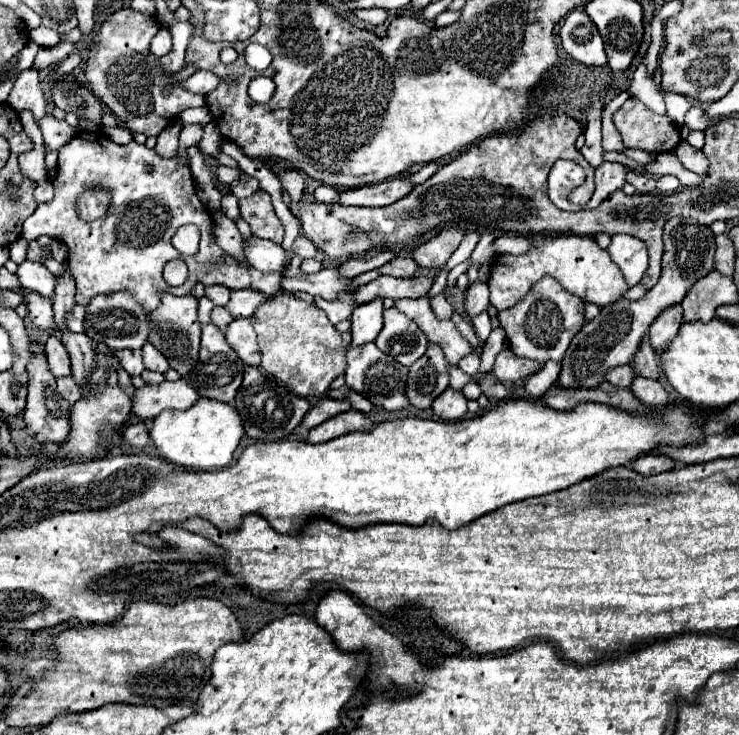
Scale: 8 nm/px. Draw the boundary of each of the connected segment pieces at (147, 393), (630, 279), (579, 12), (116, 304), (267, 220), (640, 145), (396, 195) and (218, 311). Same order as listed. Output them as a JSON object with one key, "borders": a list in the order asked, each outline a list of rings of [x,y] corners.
{"borders":[[[[180,379],[176,383],[162,381],[156,385],[144,385],[134,391],[132,397],[132,413],[140,419],[154,419],[164,409],[190,409],[198,401],[198,393],[188,385],[188,381]]],[[[612,235],[607,251],[614,263],[622,269],[628,287],[638,285],[644,271],[648,269],[646,245],[632,235]]],[[[582,7],[570,11],[560,29],[564,51],[584,65],[606,65],[602,37]]],[[[130,293],[98,295],[90,301],[90,307],[86,307],[84,333],[92,341],[104,343],[110,349],[142,349],[142,345],[148,341],[148,327],[148,313],[142,309],[142,305],[136,303],[136,299]]],[[[258,191],[246,199],[240,199],[240,213],[242,219],[248,221],[250,229],[254,231],[256,237],[264,237],[270,239],[274,243],[282,243],[284,237],[284,225],[280,223],[280,219],[274,213],[270,195]]],[[[630,97],[613,115],[624,147],[648,153],[666,153],[680,143],[678,127],[668,119],[652,113],[642,101]]],[[[408,175],[382,181],[376,185],[366,185],[358,189],[350,189],[340,193],[340,203],[342,205],[356,205],[356,207],[384,207],[392,205],[398,199],[406,197],[414,189],[412,181]]],[[[214,307],[212,309],[212,323],[218,327],[218,329],[226,329],[228,327],[228,323],[232,323],[234,319],[232,319],[232,315],[224,309],[224,307]]]]}

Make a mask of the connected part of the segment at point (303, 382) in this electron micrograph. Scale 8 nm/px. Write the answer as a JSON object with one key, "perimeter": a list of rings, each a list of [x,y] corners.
{"perimeter":[[[276,293],[274,297],[268,297],[254,313],[252,317],[254,329],[258,333],[258,345],[260,345],[260,357],[262,363],[260,367],[272,375],[278,381],[284,381],[296,395],[300,397],[322,397],[330,383],[344,373],[346,369],[346,349],[342,347],[340,333],[336,327],[328,321],[326,313],[322,313],[314,303],[306,303],[292,293]]]}

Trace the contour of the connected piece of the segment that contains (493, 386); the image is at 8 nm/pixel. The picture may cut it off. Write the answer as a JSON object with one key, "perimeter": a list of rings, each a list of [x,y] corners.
{"perimeter":[[[486,377],[486,379],[482,381],[480,389],[488,395],[490,403],[498,403],[498,401],[502,401],[502,399],[508,395],[506,385],[504,385],[504,383],[500,383],[500,381],[494,381],[492,377]]]}

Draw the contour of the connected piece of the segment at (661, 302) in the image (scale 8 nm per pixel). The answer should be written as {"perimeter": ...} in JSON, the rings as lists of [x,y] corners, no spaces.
{"perimeter":[[[672,217],[664,227],[664,257],[662,257],[660,281],[642,299],[616,301],[614,305],[600,309],[600,313],[582,327],[574,335],[574,341],[570,343],[570,349],[562,359],[562,371],[558,383],[562,387],[592,389],[602,383],[606,371],[630,363],[642,337],[648,333],[648,327],[654,321],[654,317],[658,317],[658,313],[662,313],[666,307],[680,303],[686,291],[700,277],[708,275],[714,269],[714,251],[716,251],[716,241],[710,227],[704,227],[694,219]]]}

